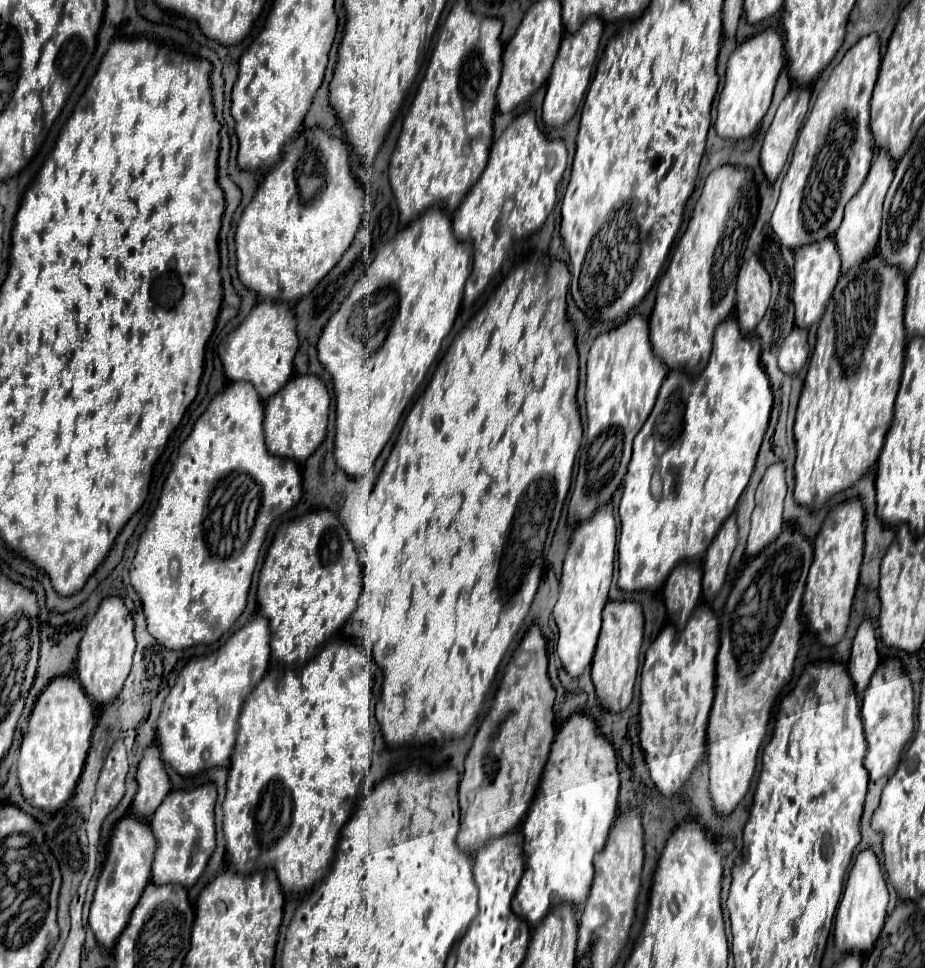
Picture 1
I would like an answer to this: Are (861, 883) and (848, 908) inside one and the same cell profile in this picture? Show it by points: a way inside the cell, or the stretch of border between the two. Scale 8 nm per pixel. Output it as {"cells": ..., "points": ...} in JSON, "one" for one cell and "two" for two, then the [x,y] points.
{"cells":"one","points":[[847,901]]}

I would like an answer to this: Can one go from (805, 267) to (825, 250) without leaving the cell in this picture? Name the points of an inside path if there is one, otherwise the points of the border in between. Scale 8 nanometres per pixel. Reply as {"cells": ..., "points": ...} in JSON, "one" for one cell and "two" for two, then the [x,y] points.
{"cells":"one","points":[[807,260],[817,258]]}

